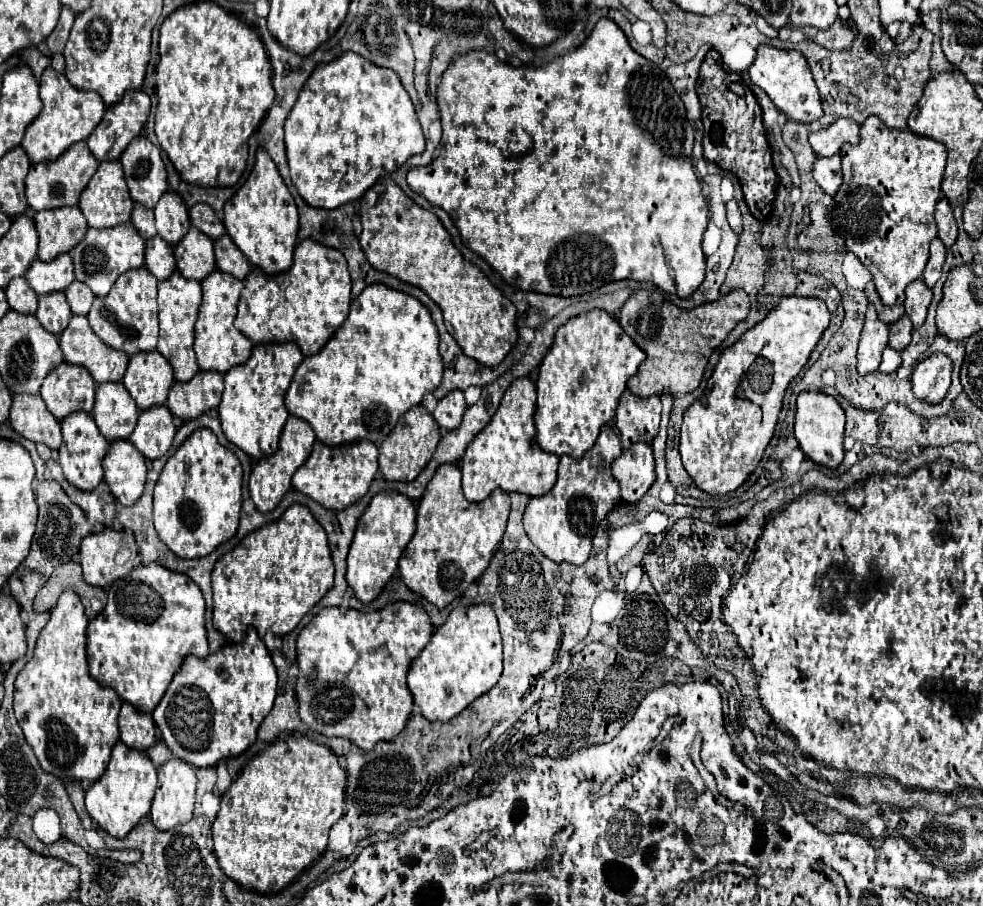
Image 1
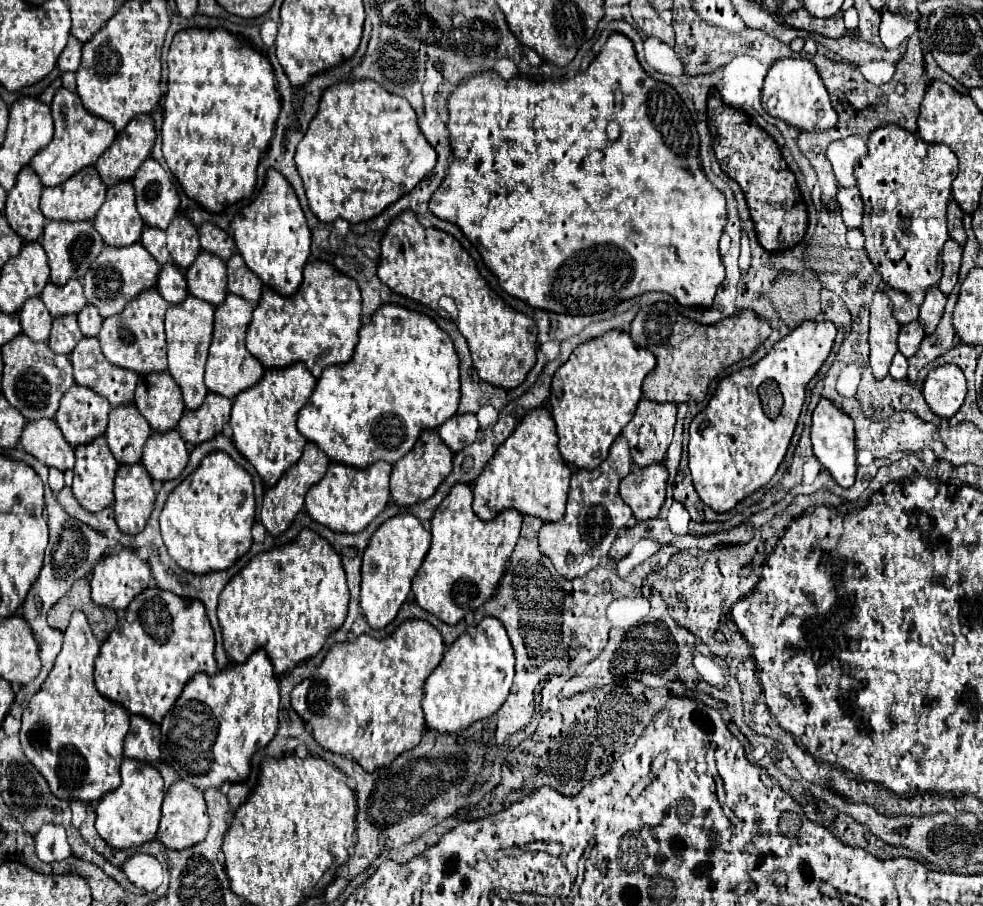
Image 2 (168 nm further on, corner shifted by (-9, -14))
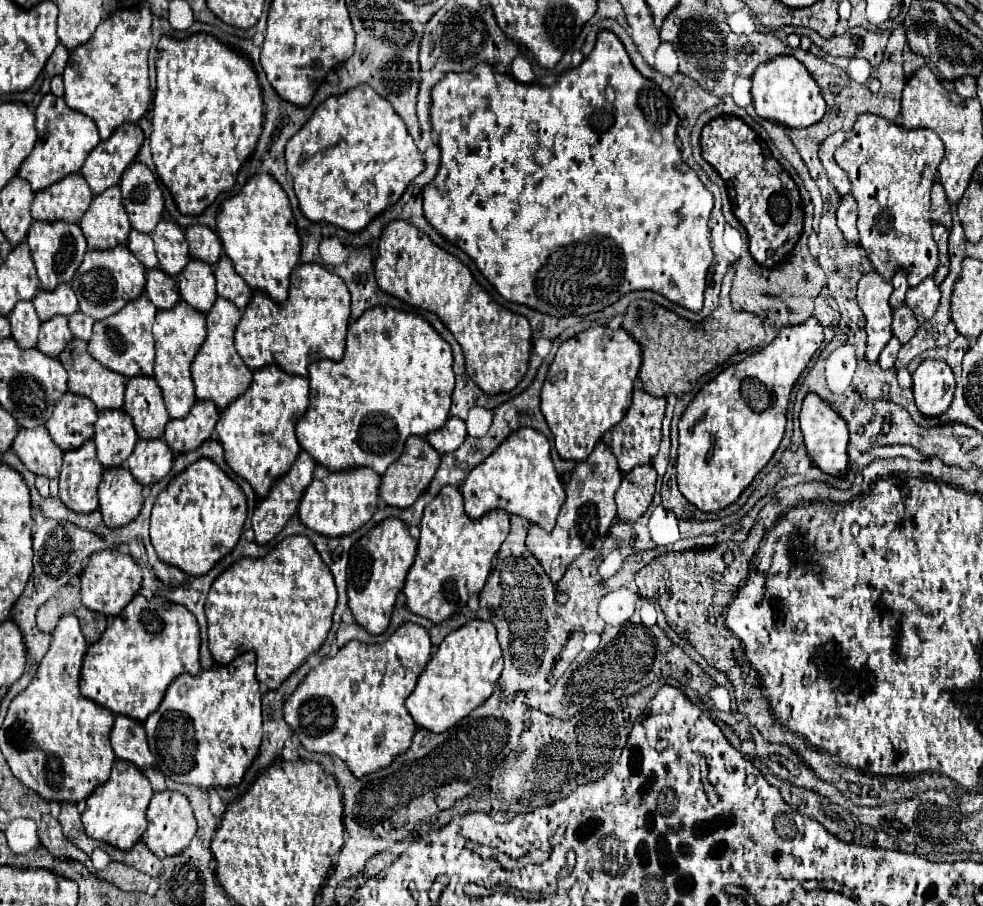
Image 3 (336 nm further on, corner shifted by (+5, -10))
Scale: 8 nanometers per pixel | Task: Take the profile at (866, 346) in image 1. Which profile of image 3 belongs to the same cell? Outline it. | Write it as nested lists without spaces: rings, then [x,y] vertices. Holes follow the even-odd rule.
[[[871,270],[861,276],[859,288],[857,288],[857,300],[859,306],[867,318],[867,360],[877,362],[879,352],[889,342],[891,334],[891,320],[893,310],[889,308],[889,296],[891,296],[891,282],[883,280],[879,272]]]

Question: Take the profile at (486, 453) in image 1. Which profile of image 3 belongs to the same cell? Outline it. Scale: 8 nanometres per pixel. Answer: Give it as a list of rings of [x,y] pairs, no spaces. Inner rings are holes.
[[[533,428],[513,432],[485,462],[475,466],[461,486],[461,494],[465,500],[465,514],[473,520],[501,508],[541,526],[547,532],[555,528],[559,508],[565,502],[565,488],[551,460],[549,440]]]

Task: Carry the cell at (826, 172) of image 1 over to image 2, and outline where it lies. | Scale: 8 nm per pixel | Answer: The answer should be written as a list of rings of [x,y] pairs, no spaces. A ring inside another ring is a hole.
[[[851,186],[851,188],[839,188],[837,192],[837,202],[845,220],[847,228],[859,228],[861,224],[861,214],[863,214],[863,202],[861,202],[861,194],[859,188]]]

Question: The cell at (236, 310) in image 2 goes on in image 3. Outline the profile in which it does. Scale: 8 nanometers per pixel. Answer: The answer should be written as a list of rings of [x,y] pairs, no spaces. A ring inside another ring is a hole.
[[[217,298],[217,302],[207,314],[207,338],[191,366],[197,400],[211,400],[219,410],[225,410],[233,400],[237,400],[237,396],[241,396],[241,392],[249,388],[253,378],[253,372],[243,364],[243,360],[239,358],[233,346],[233,332],[239,320],[241,320],[241,310],[233,306],[233,302],[225,298]]]

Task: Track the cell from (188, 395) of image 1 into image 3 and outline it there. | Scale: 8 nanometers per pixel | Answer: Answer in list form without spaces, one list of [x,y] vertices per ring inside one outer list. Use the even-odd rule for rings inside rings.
[[[199,400],[191,408],[189,416],[181,420],[169,420],[165,428],[165,442],[171,450],[185,454],[199,448],[211,438],[215,424],[219,420],[219,410],[209,400]]]

